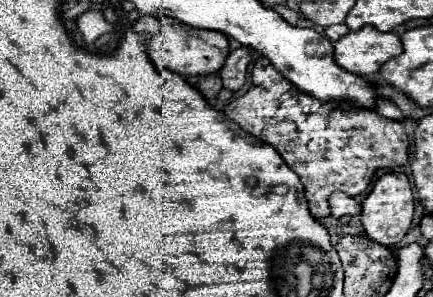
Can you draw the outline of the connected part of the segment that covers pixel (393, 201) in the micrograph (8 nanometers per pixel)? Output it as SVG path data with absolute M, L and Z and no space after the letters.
M387 172L383 174L373 190L369 192L369 196L363 200L363 210L361 210L361 224L367 232L367 236L383 246L395 246L401 242L401 238L407 234L407 230L411 228L411 220L413 220L413 210L415 210L415 202L413 202L413 190L411 184L407 180L407 176L403 172Z

